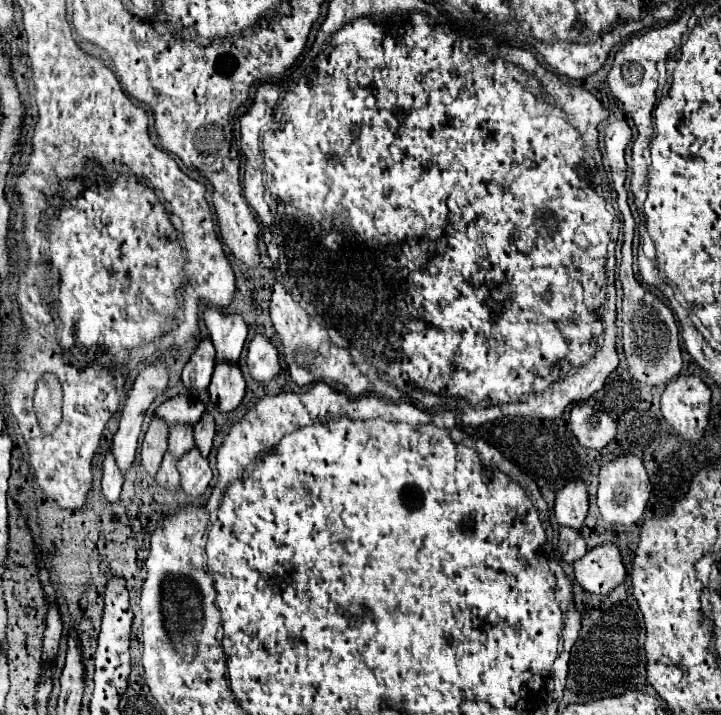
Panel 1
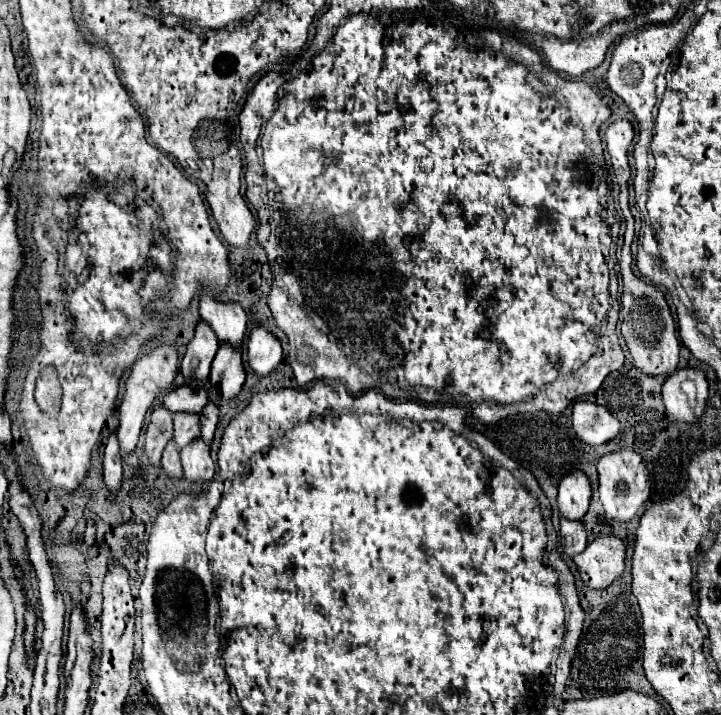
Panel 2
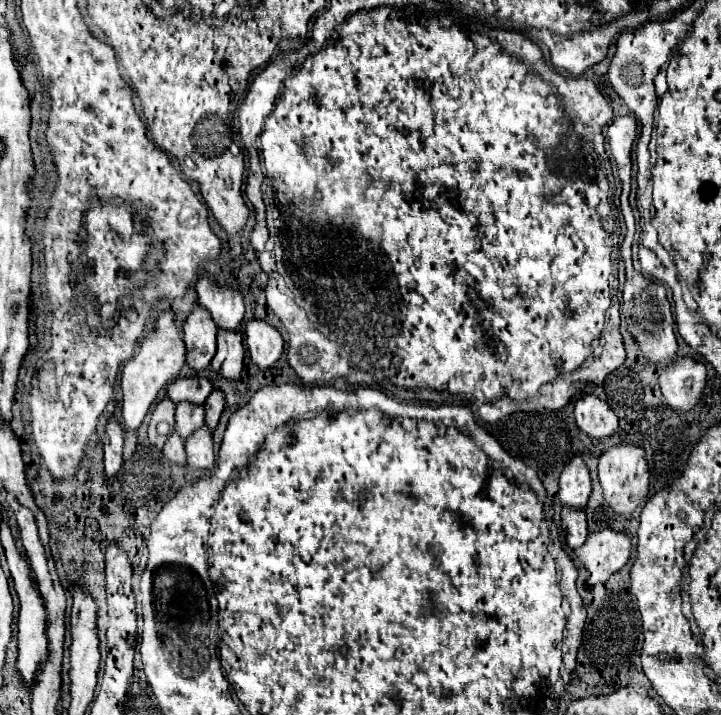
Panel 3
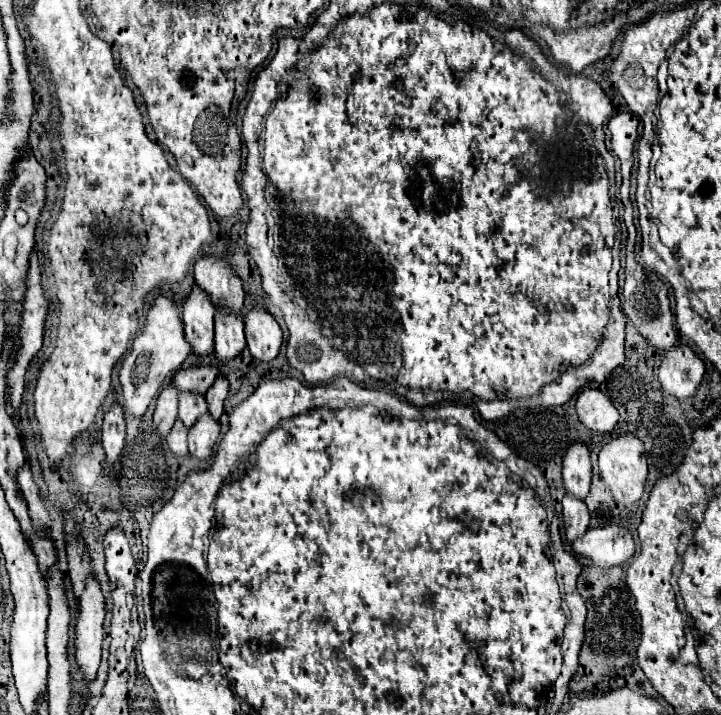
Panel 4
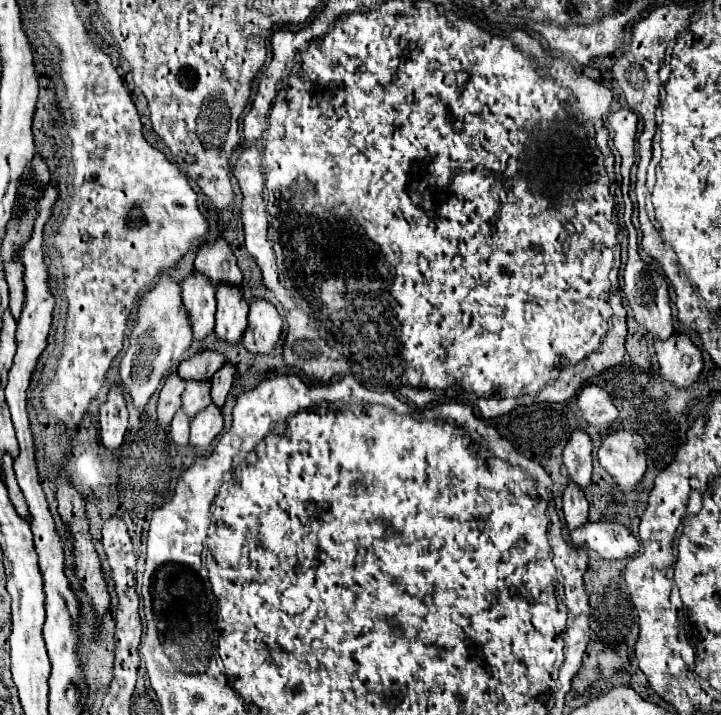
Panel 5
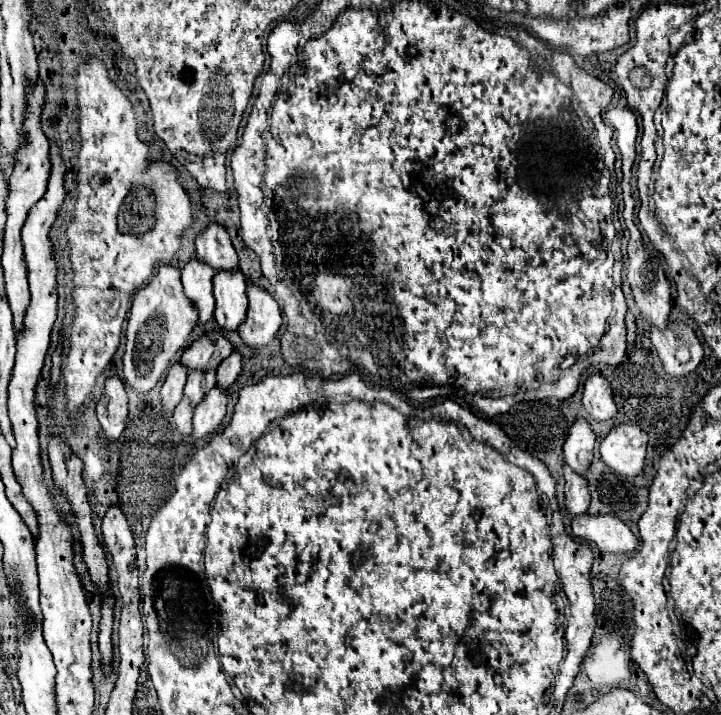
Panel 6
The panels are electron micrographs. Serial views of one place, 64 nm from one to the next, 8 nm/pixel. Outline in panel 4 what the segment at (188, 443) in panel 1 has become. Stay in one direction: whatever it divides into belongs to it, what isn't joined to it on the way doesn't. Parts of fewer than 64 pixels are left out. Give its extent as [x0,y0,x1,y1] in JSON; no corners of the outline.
[178,392,208,428]

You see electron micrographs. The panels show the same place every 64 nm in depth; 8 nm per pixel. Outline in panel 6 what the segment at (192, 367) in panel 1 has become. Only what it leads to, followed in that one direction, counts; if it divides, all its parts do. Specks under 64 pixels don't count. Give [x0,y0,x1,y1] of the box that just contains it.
[182,258,214,328]

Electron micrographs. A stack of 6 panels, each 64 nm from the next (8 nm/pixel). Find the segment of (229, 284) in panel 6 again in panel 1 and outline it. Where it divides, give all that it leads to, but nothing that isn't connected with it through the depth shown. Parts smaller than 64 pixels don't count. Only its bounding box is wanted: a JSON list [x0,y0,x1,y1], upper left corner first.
[210,364,244,414]

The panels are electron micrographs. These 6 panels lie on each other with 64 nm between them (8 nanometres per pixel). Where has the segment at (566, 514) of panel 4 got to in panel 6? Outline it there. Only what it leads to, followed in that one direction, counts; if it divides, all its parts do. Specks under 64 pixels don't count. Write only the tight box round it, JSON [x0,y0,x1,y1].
[564,466,590,520]

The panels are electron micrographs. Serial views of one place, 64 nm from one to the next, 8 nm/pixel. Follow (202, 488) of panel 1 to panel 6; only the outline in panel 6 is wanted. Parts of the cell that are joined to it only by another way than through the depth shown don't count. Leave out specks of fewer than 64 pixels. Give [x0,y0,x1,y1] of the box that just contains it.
[192,388,226,438]

